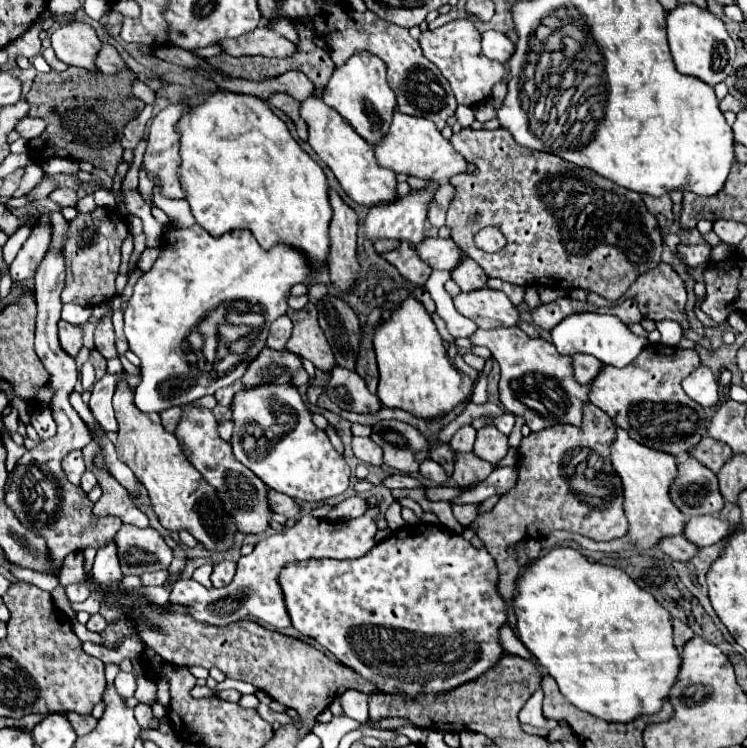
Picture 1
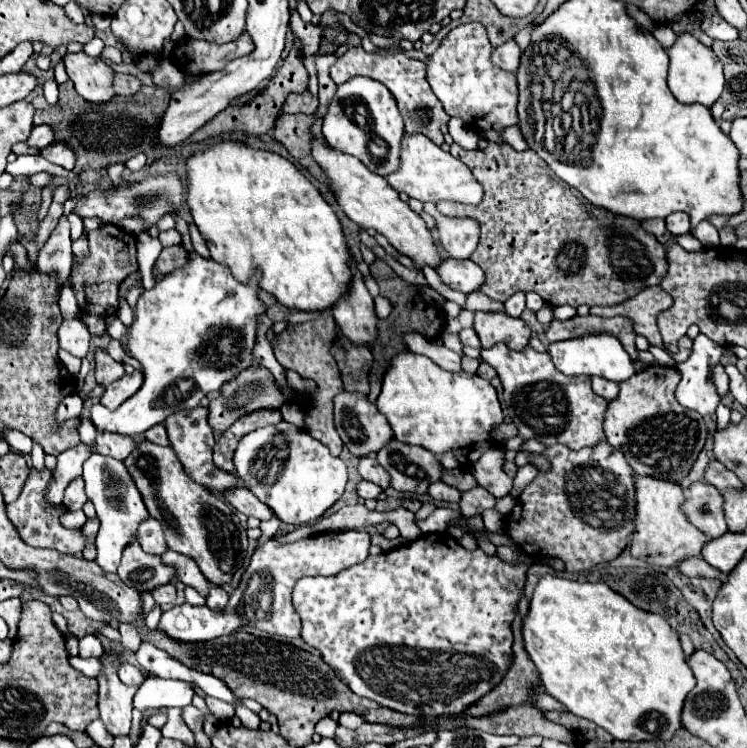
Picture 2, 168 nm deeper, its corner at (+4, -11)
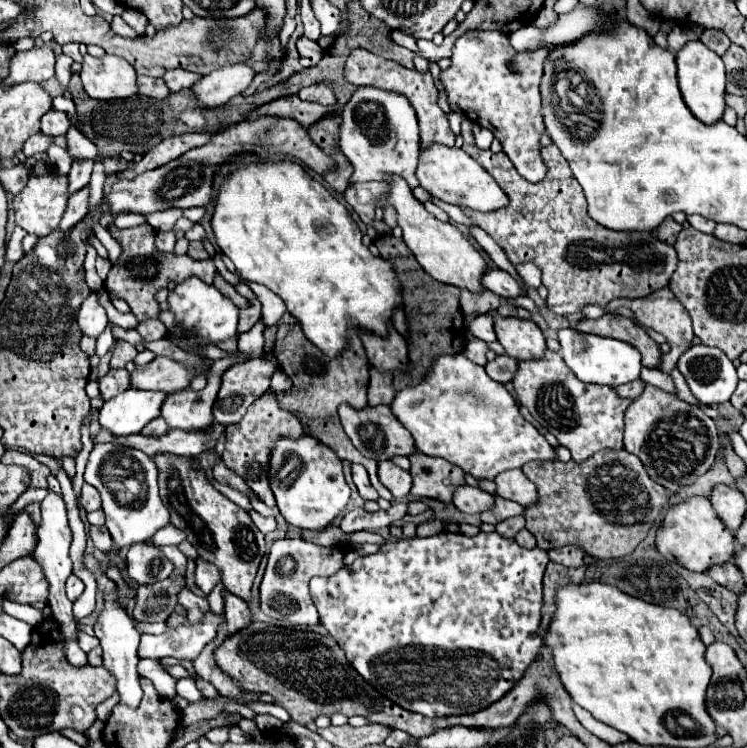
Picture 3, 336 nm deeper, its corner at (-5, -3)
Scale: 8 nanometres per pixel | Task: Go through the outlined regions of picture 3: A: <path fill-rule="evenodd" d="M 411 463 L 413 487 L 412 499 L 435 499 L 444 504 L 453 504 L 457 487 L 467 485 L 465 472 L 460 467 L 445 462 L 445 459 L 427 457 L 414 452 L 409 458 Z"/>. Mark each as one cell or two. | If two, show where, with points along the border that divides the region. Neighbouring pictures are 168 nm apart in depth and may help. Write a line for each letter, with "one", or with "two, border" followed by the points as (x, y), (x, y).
A: one

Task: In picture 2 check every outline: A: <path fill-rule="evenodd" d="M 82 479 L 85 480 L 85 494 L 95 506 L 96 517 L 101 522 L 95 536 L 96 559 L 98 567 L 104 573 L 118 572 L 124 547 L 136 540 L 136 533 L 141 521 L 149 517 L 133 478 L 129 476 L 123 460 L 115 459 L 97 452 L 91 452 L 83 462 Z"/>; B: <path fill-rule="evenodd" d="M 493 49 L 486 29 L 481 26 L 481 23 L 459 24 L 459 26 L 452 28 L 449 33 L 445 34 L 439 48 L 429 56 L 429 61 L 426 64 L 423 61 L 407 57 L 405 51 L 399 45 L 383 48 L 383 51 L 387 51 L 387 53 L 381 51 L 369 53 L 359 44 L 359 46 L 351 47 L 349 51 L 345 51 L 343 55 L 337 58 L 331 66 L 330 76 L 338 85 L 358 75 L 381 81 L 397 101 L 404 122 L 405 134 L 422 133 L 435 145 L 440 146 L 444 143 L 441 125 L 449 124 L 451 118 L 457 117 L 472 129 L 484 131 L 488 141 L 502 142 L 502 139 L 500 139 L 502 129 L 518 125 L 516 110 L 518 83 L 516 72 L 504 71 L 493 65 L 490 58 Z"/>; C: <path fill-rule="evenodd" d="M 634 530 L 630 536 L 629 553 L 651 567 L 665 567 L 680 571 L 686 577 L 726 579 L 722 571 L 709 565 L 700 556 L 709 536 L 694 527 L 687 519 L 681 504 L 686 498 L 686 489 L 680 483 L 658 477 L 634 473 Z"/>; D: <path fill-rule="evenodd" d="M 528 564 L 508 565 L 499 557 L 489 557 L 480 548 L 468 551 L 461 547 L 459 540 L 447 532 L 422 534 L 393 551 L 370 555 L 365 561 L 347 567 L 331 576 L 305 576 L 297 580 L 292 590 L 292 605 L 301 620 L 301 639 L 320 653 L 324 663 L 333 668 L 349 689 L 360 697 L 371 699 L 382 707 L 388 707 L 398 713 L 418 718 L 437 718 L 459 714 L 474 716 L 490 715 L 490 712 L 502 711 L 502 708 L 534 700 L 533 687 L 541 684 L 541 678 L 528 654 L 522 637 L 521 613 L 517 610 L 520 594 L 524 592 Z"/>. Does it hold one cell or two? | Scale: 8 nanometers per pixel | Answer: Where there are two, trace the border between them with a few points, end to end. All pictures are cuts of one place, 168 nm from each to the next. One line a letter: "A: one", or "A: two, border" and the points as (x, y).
A: one
B: two, border (426, 64), (425, 78), (430, 89), (451, 117)
C: two, border (699, 556), (687, 556), (678, 562), (675, 567)
D: two, border (516, 609), (510, 622), (510, 630), (512, 632), (511, 661), (503, 678), (464, 713)

